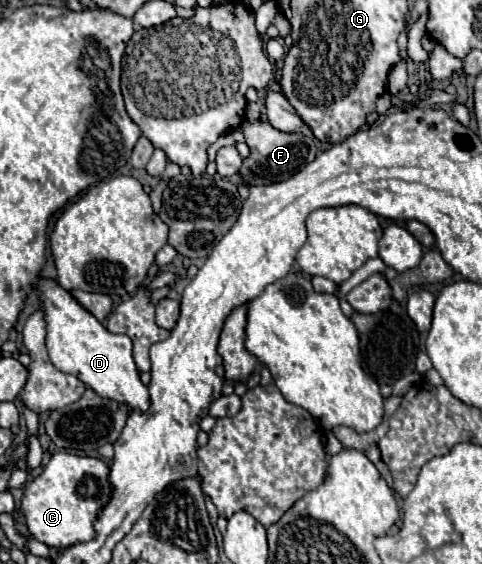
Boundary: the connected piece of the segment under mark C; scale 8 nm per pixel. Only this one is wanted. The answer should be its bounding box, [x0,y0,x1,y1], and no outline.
[20,452,110,548]

